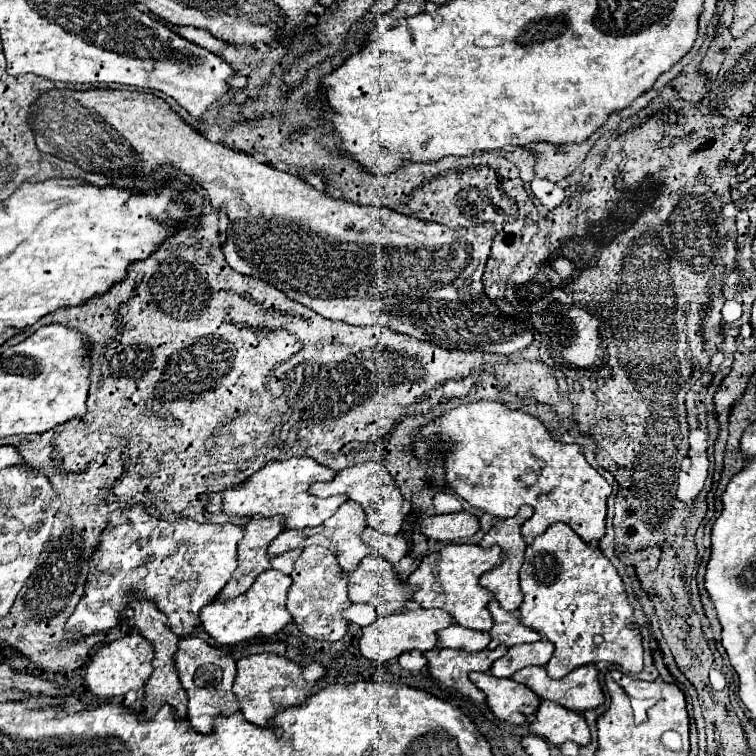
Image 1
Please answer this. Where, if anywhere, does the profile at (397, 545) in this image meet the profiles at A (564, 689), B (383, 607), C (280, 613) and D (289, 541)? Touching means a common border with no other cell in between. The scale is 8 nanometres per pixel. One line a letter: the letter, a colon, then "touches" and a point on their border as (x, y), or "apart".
A: apart
B: touches (382, 557)
C: apart
D: touches (364, 541)

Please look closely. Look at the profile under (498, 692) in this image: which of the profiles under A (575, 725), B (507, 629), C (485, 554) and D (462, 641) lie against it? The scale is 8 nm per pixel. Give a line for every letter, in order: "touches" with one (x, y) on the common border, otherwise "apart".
A: touches (537, 708)
B: apart
C: apart
D: apart

